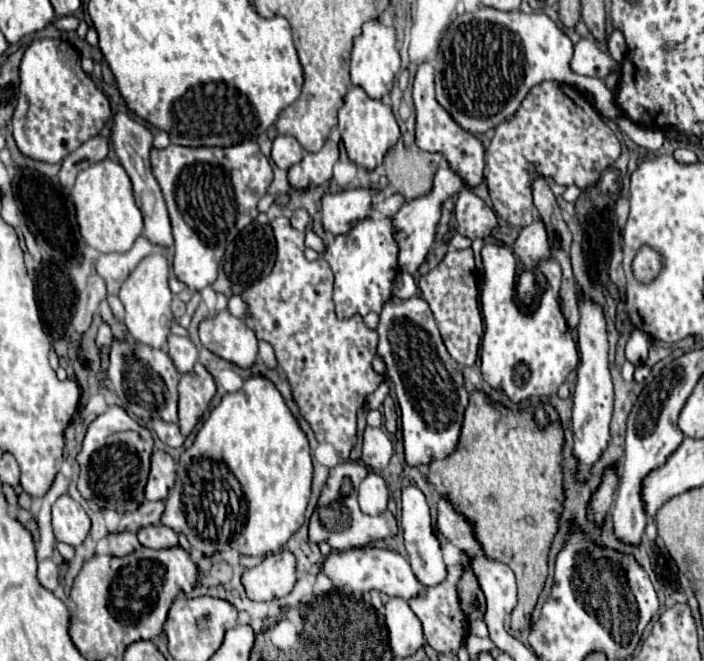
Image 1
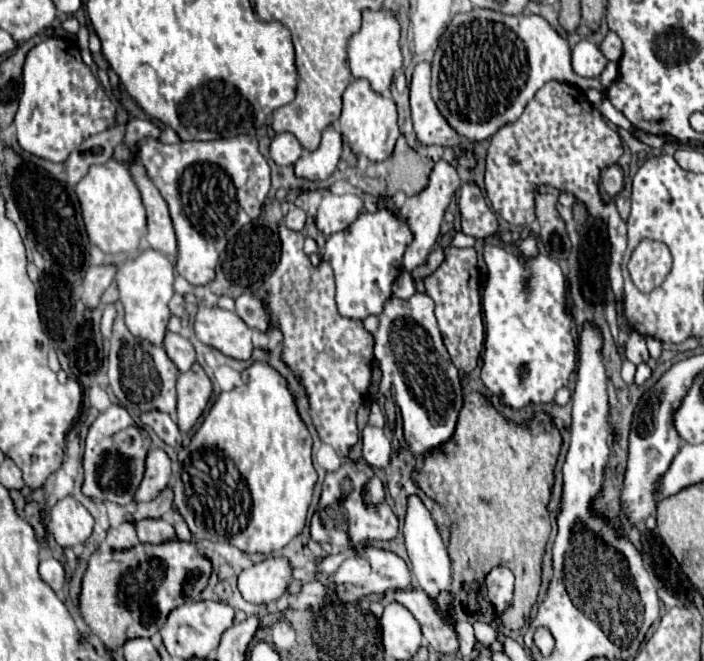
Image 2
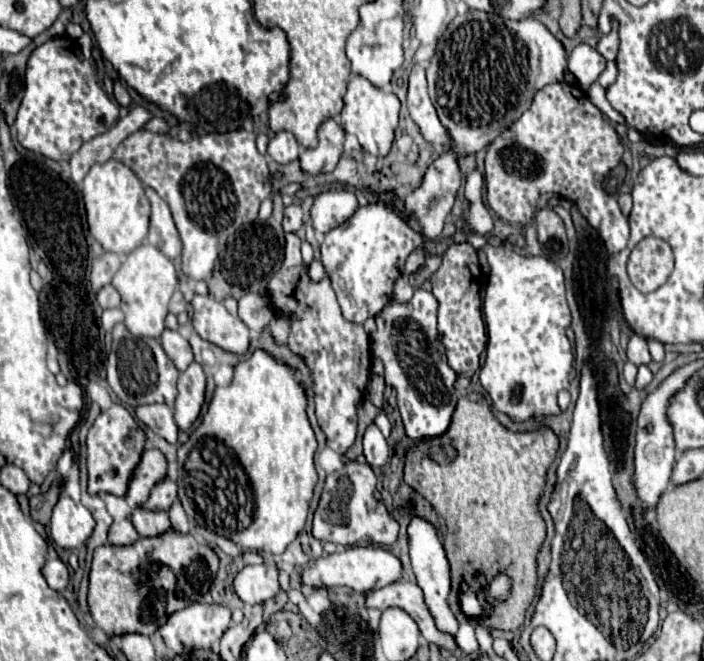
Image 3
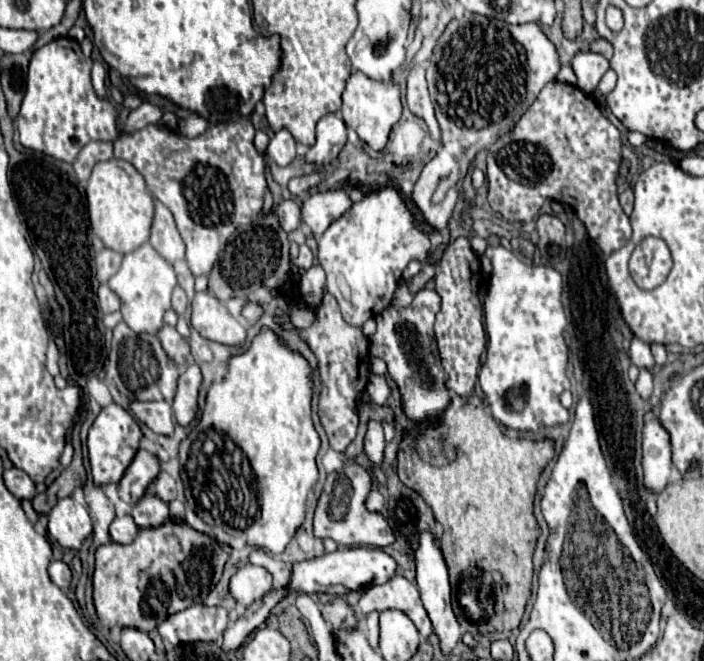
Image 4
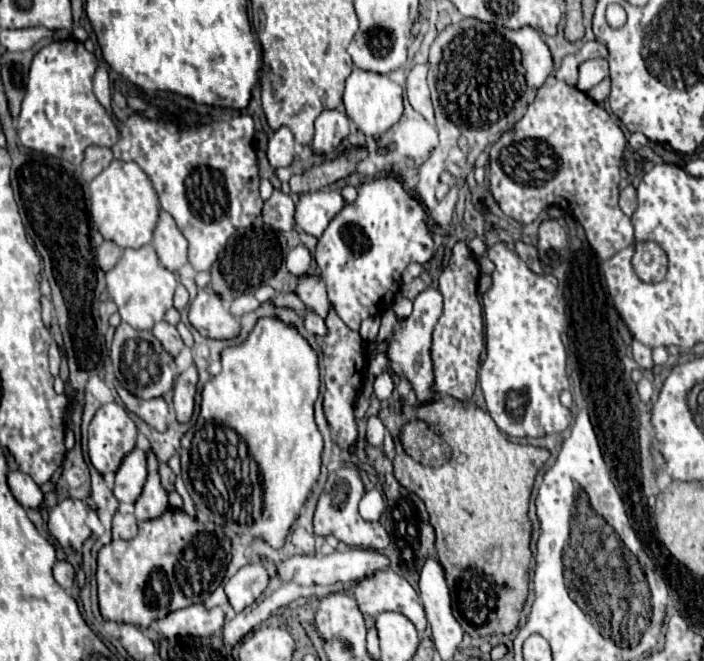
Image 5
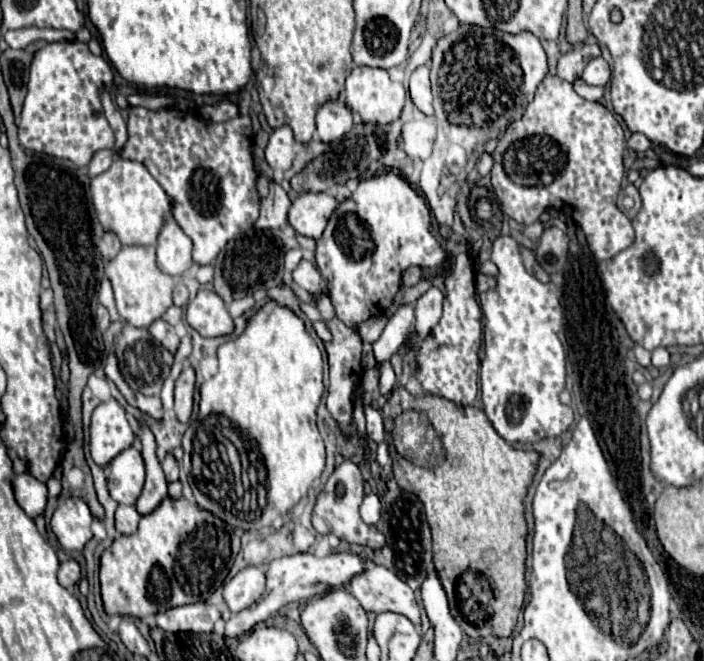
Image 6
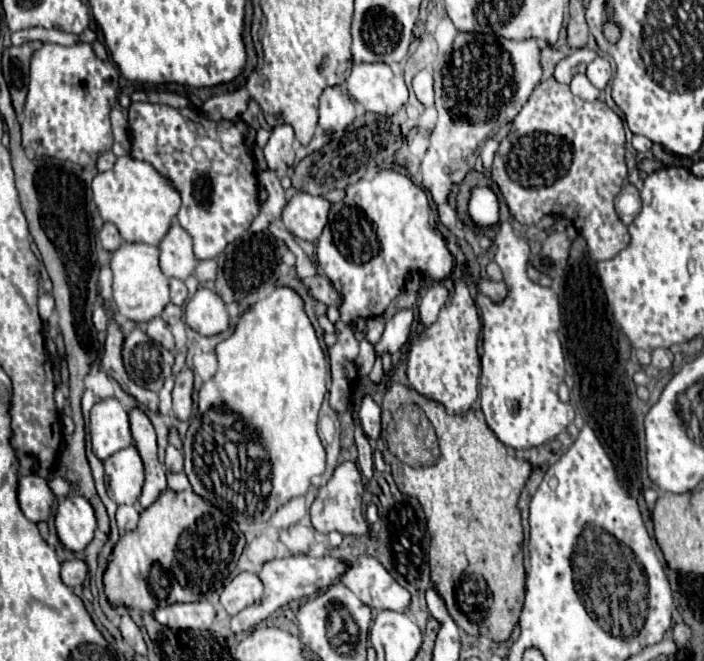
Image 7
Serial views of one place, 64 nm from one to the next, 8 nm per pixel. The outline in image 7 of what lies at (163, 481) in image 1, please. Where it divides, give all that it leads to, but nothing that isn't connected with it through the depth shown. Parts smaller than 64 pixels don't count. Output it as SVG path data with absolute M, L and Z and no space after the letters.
M128 446L104 460L108 496L116 504L136 504L144 486L144 466L134 446Z

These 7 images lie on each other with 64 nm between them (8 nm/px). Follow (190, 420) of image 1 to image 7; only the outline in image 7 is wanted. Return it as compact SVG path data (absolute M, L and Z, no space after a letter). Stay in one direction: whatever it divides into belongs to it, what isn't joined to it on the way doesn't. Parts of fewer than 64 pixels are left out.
M184 368L174 384L172 398L174 398L174 414L178 420L186 422L192 414L192 390L194 390L194 374L190 368Z

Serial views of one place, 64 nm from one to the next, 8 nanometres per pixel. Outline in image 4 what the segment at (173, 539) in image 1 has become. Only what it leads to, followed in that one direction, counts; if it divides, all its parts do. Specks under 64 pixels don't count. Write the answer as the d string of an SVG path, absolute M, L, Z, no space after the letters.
M148 490L146 496L134 506L132 518L138 528L156 528L170 520L168 504L164 504L160 498L154 496L152 490Z

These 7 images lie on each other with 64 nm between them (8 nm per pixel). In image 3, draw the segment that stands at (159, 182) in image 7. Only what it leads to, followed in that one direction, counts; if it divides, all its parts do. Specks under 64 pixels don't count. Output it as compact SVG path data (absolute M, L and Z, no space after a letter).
M118 160L94 164L82 182L82 198L86 206L88 230L106 252L128 254L142 244L148 234L150 202L144 196L140 178L128 166Z

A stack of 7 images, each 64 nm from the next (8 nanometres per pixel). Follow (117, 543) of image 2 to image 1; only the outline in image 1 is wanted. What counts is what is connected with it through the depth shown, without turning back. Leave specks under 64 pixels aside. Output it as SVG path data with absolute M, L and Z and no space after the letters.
M110 532L108 534L108 548L110 548L112 556L128 556L138 546L140 546L140 542L136 540L136 534L132 534L132 532L120 532L120 534Z

